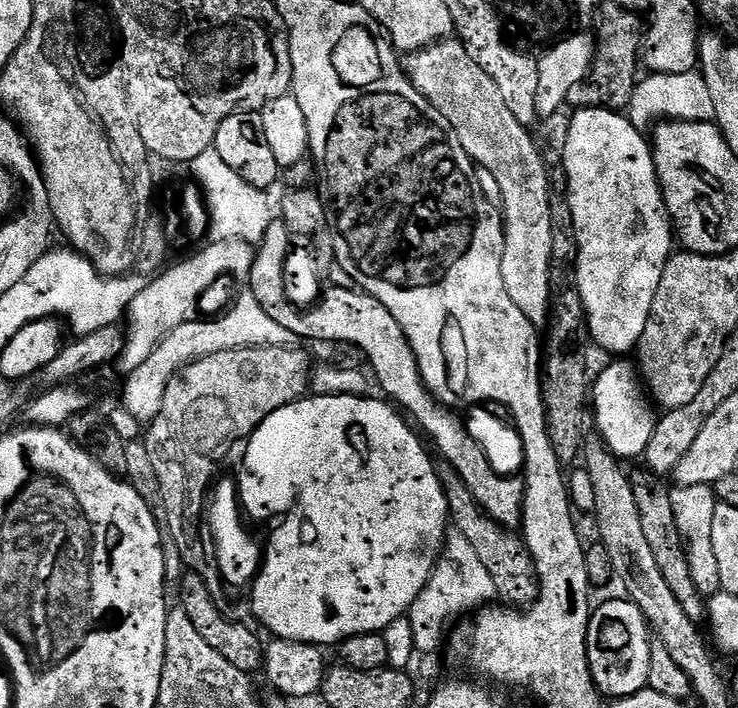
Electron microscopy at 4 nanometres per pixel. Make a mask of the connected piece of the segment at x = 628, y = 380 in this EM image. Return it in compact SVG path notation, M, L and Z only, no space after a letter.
M624 358L617 360L620 360L617 364L602 369L597 380L595 377L590 388L590 404L594 409L594 424L596 420L597 428L595 431L600 439L617 458L629 462L628 460L634 459L635 456L636 459L643 457L650 442L650 434L654 434L656 420L654 415L652 416L653 405L642 387L637 365L627 364L624 361L627 359Z

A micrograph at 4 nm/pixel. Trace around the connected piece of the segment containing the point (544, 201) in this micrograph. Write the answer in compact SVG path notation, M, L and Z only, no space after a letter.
M445 38L437 43L429 44L427 48L420 49L419 52L411 53L406 60L406 75L411 80L413 86L417 88L428 101L435 106L442 114L442 118L446 118L446 122L450 122L450 126L454 130L454 134L458 134L458 142L462 142L462 150L466 150L466 154L472 160L473 164L484 168L492 175L492 180L496 183L496 188L500 191L500 196L504 199L502 203L502 219L504 222L504 253L502 254L502 282L506 286L506 294L510 294L510 302L514 302L514 306L518 306L518 310L522 310L522 314L526 314L526 318L530 318L530 322L537 328L543 329L548 322L548 311L550 310L550 302L552 295L550 294L550 262L552 261L552 239L550 238L550 198L548 197L548 170L546 167L545 157L540 157L540 152L536 149L536 144L532 141L532 136L525 125L518 122L518 118L514 118L514 114L510 114L506 102L502 102L502 94L498 94L498 86L494 86L494 82L490 82L490 74L486 74L486 70L482 70L482 66L478 66L478 62L474 62L474 58L470 58L470 54L465 50L463 44L456 38Z

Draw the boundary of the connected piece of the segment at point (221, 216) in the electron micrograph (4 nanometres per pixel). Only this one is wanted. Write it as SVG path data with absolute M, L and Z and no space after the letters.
M210 147L196 160L191 161L190 169L196 175L195 183L202 189L202 195L208 206L208 219L210 221L210 236L217 240L245 240L253 246L259 245L260 239L272 225L274 212L268 209L267 191L250 186L250 182L243 180L216 152Z

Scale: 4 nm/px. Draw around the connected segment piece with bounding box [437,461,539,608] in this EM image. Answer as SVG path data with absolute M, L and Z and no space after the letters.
M444 461L437 463L439 480L442 482L443 492L446 494L448 513L451 523L458 531L469 539L470 546L477 551L482 566L490 573L494 581L497 597L511 607L528 607L539 596L539 580L537 578L536 563L529 552L528 545L523 539L511 529L494 522L475 501L469 487L461 480L452 466Z

